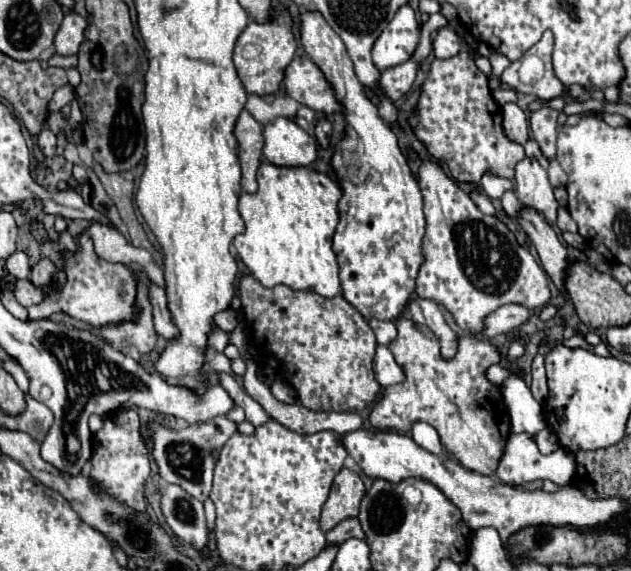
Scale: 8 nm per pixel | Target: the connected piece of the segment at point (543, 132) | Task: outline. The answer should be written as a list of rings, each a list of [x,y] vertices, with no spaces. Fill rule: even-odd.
[[[546,106],[532,112],[530,116],[530,130],[534,134],[534,140],[538,142],[542,154],[548,160],[556,156],[556,128],[558,128],[556,118],[558,118],[558,110]]]

